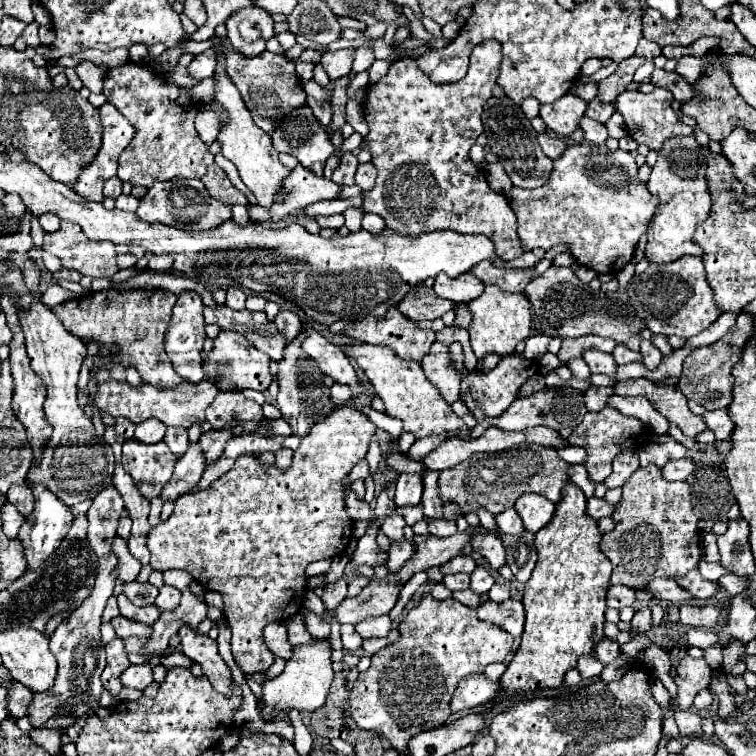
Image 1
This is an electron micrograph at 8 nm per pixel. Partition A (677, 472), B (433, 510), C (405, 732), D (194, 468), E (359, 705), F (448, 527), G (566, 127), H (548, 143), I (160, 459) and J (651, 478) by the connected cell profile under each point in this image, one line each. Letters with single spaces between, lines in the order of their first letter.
A
B
C E
D
F
G
H
I
J

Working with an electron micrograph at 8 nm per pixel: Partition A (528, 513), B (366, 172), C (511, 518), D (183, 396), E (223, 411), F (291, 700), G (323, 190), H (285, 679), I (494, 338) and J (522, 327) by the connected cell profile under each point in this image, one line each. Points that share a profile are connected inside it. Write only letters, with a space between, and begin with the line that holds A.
A
B
C
D
E
F H
G
I J

